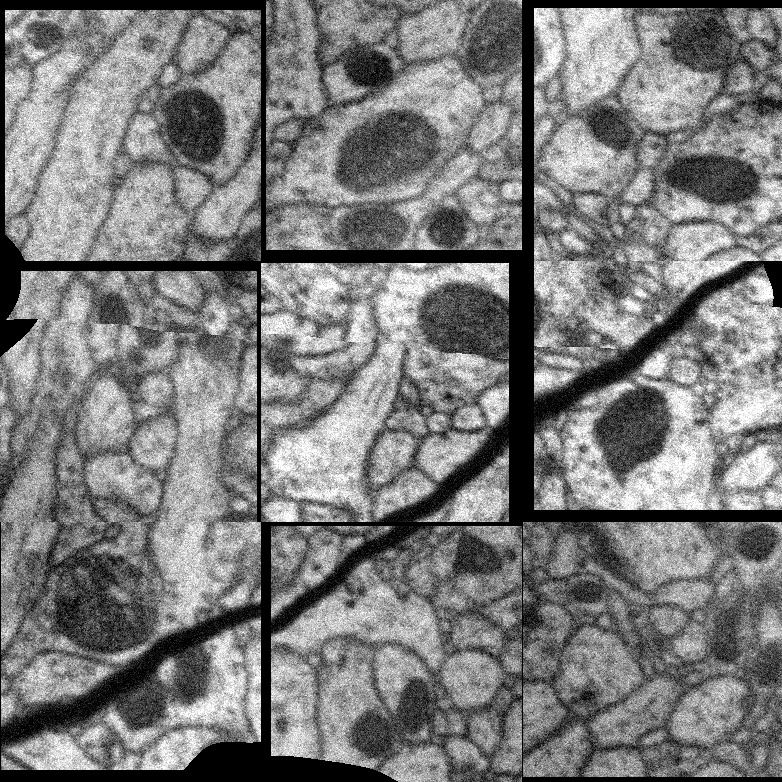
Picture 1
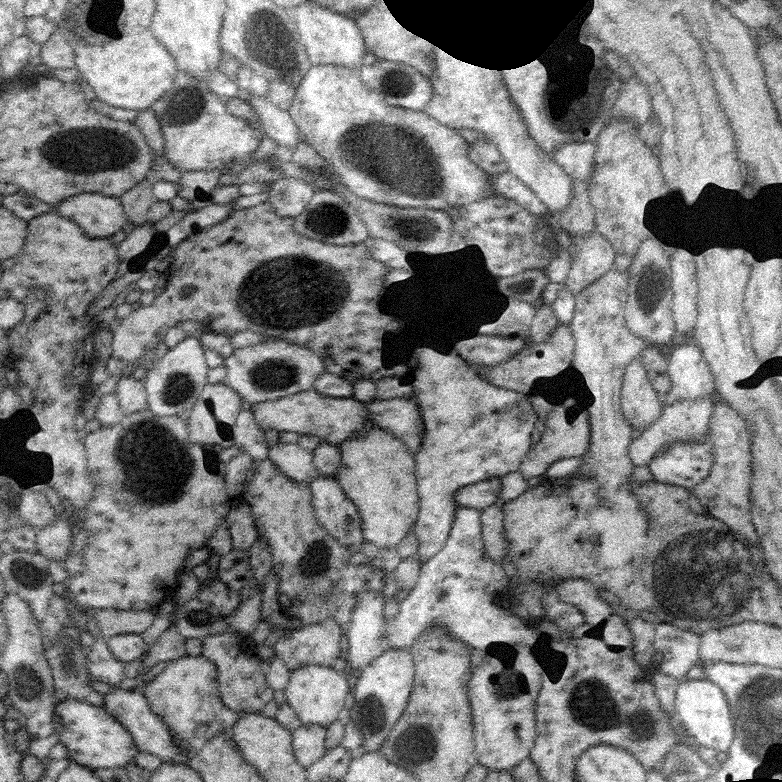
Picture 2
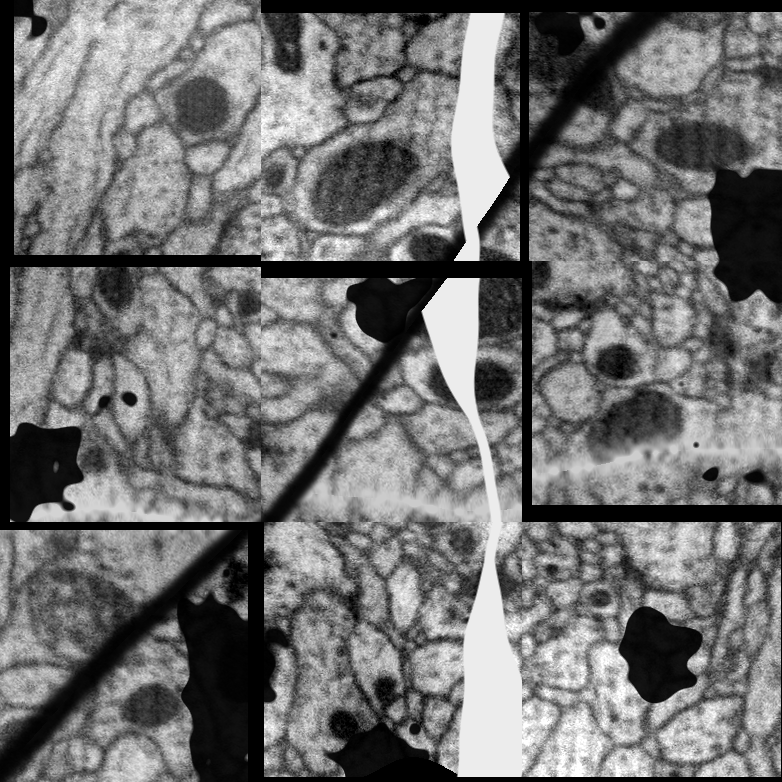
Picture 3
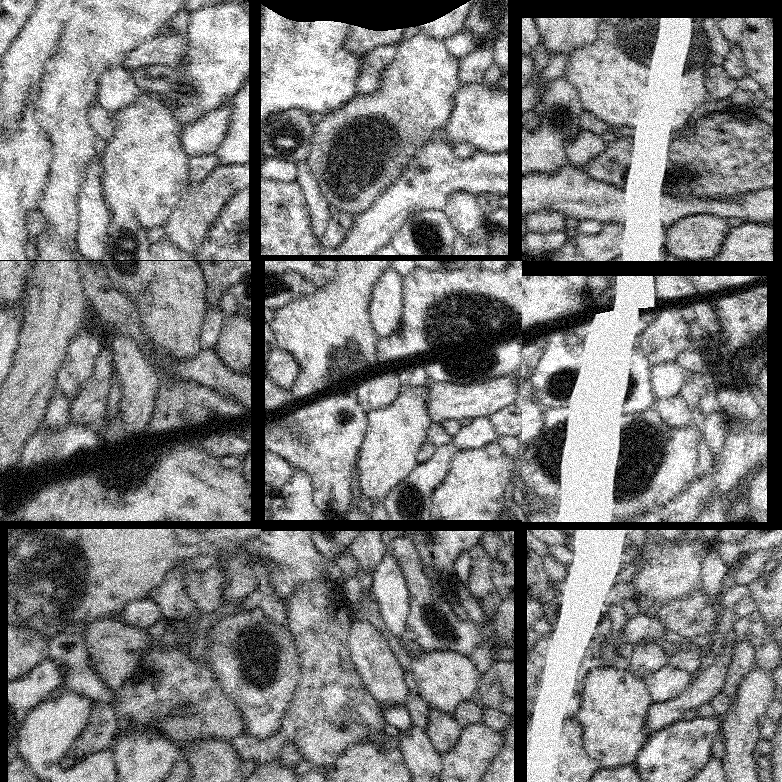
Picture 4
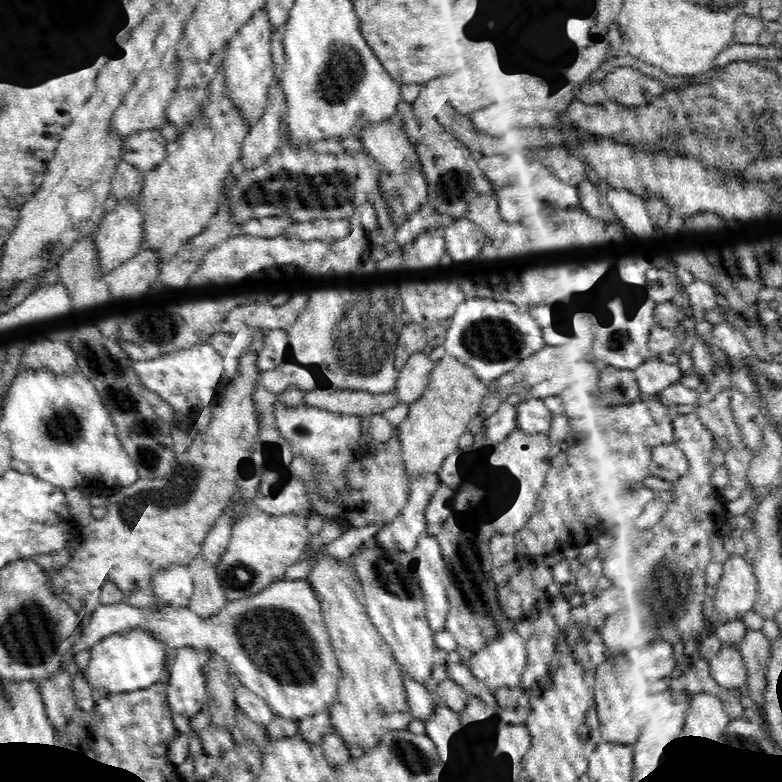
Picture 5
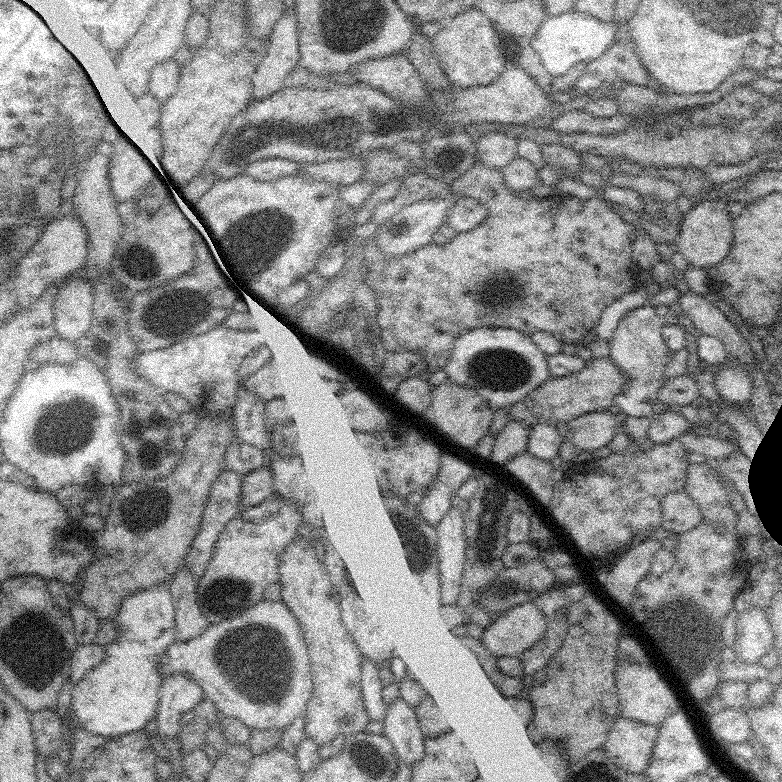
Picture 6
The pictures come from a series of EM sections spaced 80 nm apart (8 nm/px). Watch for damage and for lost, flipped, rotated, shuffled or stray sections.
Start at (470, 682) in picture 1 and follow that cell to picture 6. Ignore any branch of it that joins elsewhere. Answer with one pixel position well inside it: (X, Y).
(517, 631)

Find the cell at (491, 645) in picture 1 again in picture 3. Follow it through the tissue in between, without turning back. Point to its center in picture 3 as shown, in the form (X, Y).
(443, 618)

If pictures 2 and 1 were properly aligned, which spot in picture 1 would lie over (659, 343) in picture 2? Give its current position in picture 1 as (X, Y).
(137, 364)

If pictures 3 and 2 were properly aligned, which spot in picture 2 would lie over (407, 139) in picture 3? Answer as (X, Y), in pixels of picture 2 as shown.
(355, 120)

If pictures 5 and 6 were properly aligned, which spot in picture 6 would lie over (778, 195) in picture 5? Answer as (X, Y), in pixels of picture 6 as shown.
(781, 186)

